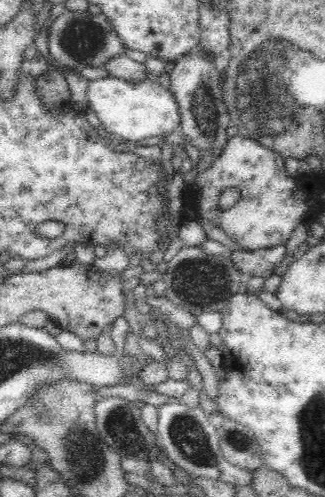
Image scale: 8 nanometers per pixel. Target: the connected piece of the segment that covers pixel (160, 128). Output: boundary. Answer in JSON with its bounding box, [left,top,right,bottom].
[87,76,181,143]

